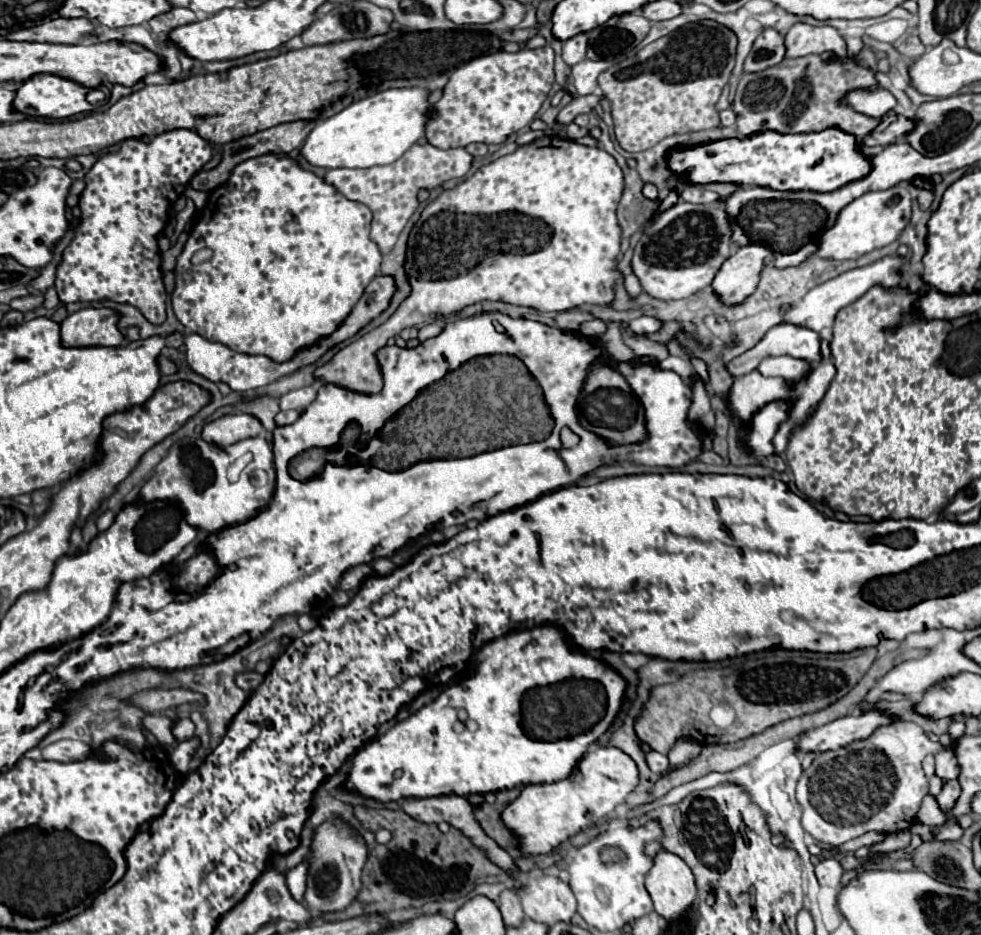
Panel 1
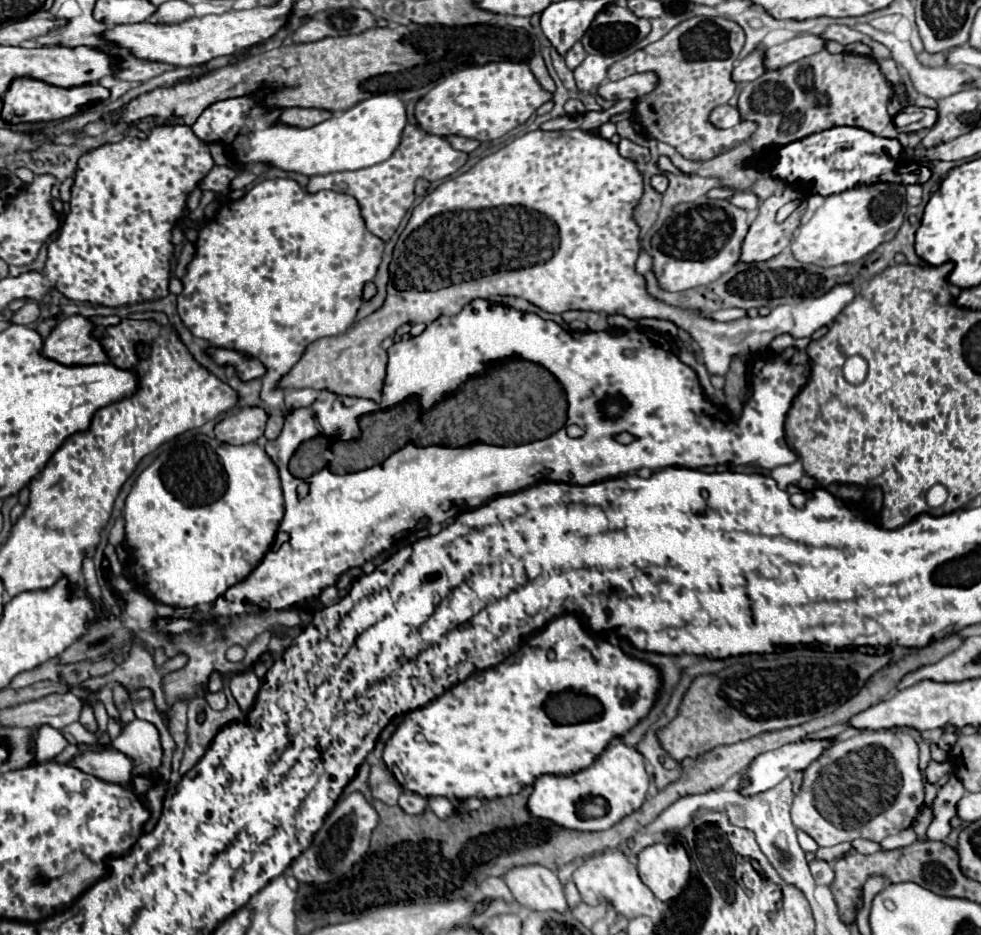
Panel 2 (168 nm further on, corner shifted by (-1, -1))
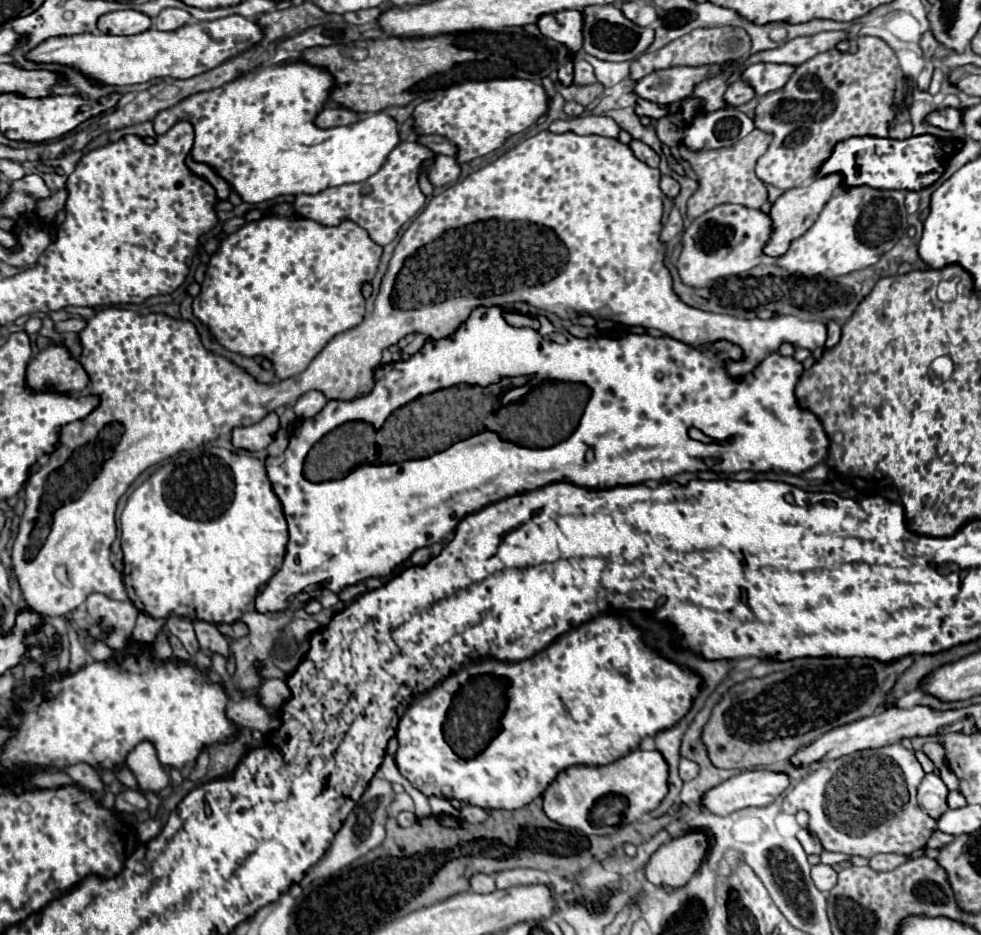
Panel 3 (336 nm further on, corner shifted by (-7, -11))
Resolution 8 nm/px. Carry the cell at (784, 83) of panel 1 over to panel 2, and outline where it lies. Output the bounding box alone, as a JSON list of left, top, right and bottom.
[739,48,893,154]

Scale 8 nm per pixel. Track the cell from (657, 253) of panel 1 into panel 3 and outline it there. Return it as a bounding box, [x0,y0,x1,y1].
[677,204,771,288]

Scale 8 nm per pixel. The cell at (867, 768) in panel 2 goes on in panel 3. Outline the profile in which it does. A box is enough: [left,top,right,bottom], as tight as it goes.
[783,742,937,858]

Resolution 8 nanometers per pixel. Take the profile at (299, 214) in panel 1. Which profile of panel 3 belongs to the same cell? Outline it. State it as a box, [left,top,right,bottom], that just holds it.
[193,202,383,380]

